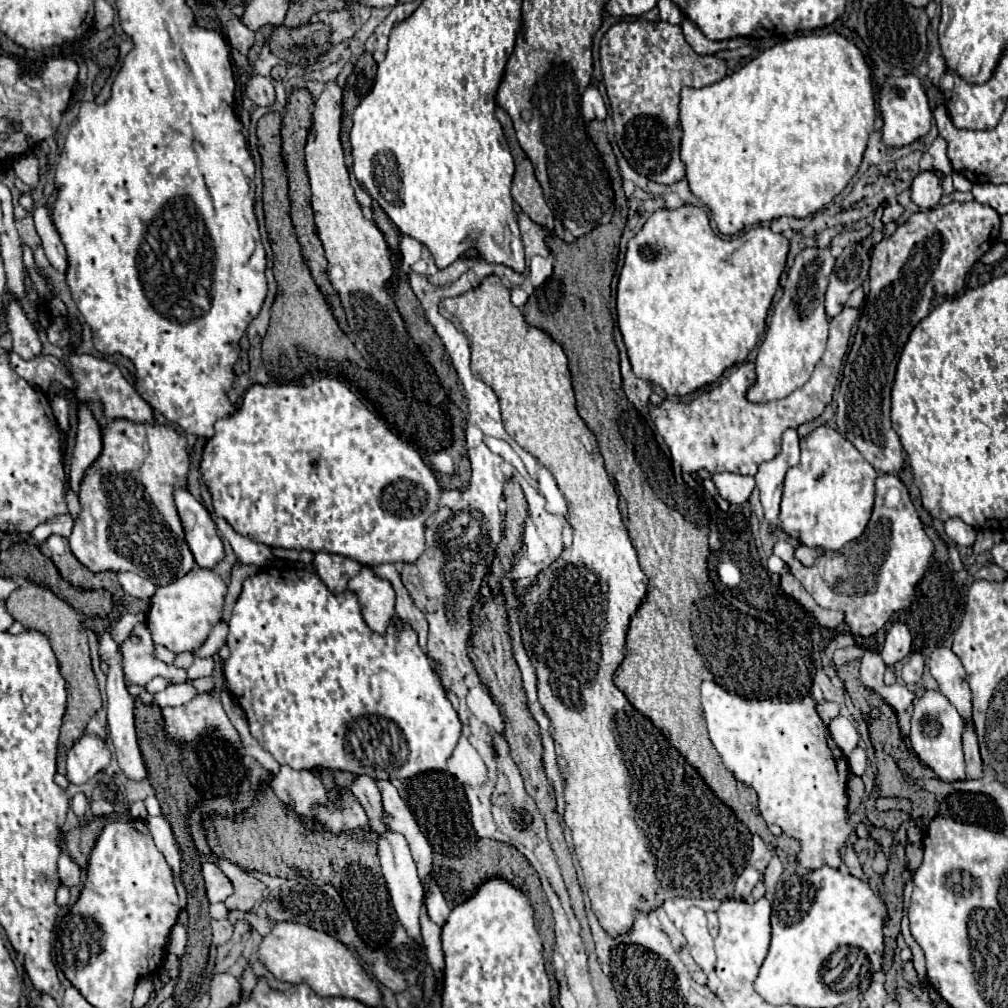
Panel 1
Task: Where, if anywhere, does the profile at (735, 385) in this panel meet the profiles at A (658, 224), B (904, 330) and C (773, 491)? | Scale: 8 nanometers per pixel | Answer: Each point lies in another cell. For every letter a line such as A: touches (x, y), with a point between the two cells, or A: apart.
A: touches (698, 391)
B: touches (839, 376)
C: touches (777, 454)

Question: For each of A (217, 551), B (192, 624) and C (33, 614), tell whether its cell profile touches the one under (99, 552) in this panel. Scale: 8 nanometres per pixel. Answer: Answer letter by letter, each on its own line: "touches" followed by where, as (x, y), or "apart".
A: touches (181, 524)
B: touches (177, 578)
C: apart

